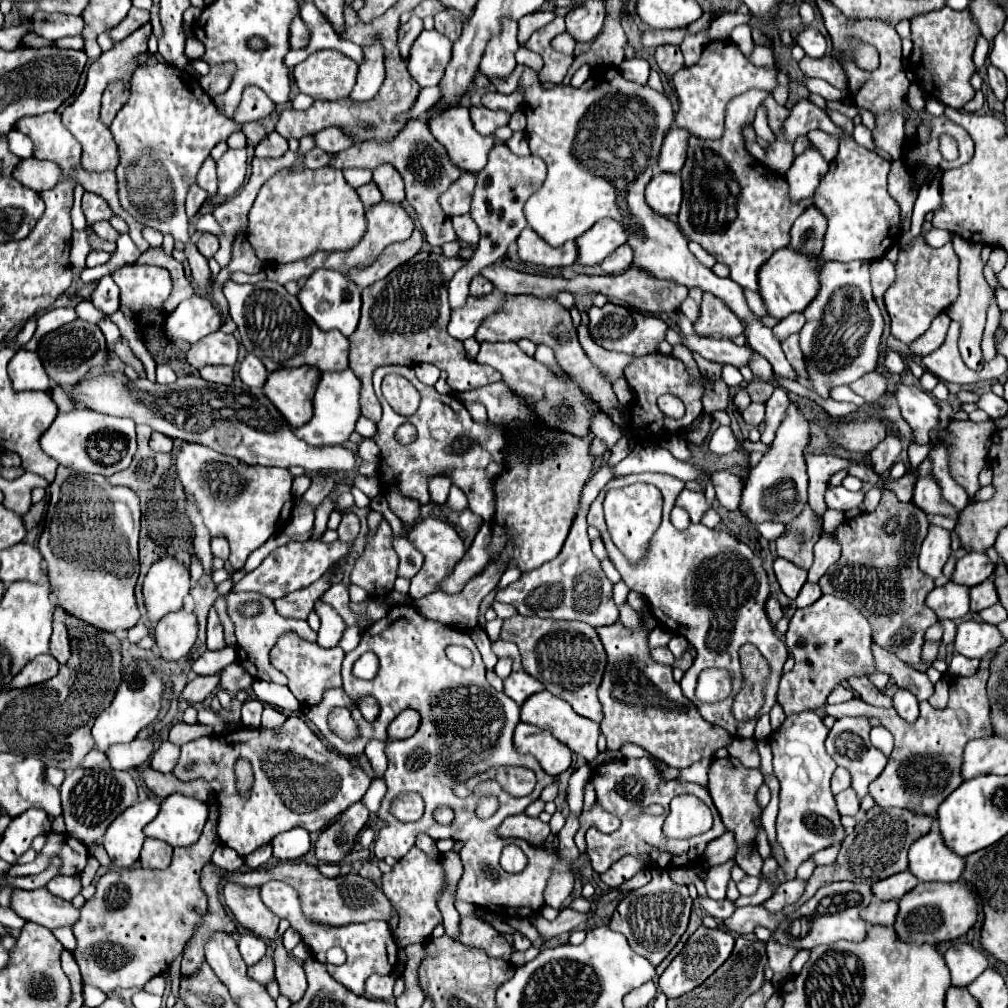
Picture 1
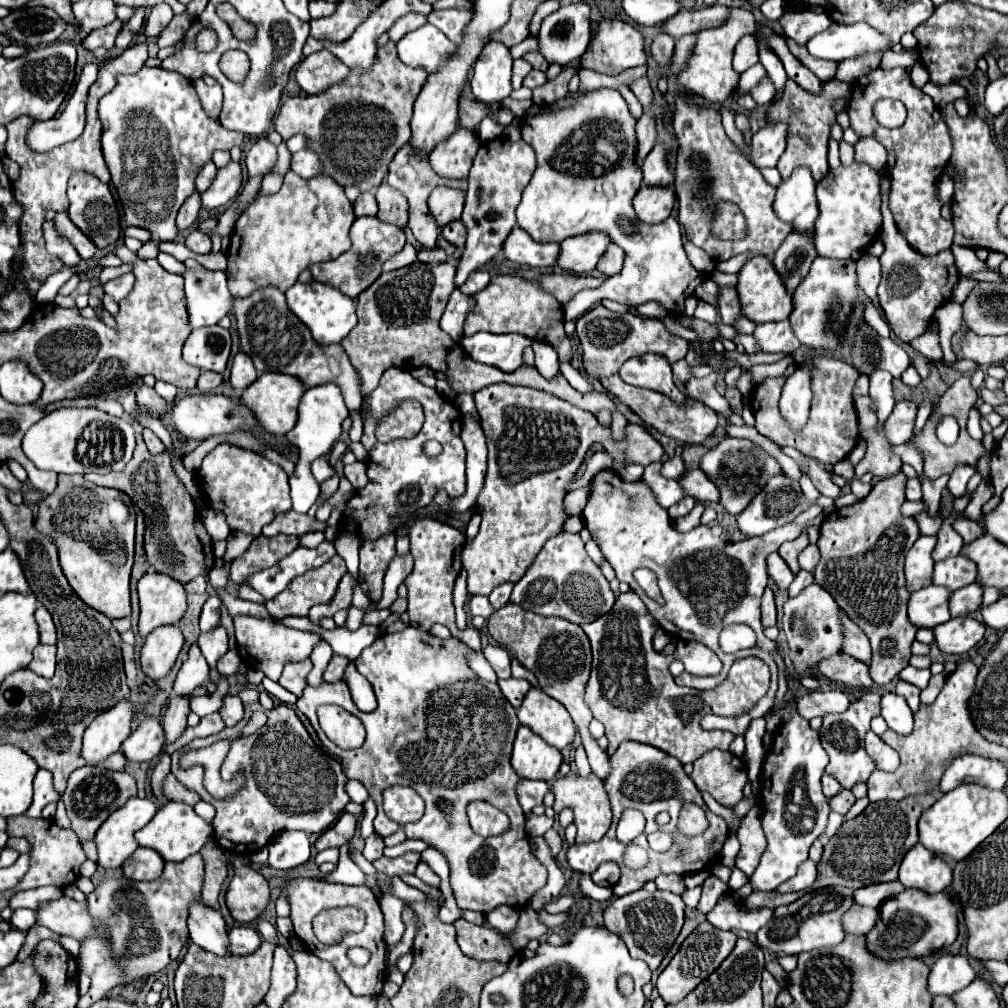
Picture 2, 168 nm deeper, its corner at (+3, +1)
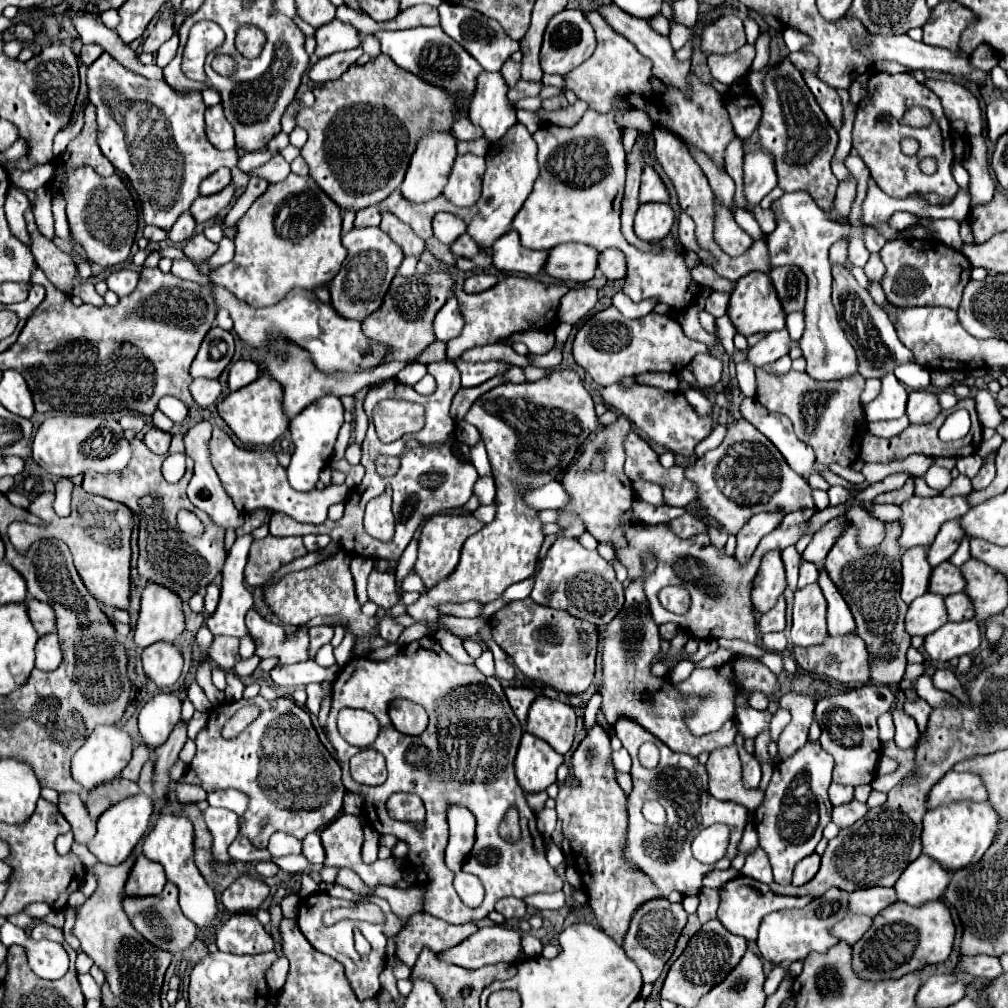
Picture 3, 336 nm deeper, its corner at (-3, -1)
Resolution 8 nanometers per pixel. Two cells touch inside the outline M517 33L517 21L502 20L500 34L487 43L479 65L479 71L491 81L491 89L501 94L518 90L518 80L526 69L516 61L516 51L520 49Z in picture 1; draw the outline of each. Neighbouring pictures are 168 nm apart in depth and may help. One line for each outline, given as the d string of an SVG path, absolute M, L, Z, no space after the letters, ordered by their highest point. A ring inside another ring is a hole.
M514 19L502 20L502 29L498 36L491 38L486 45L485 53L479 65L479 71L490 81L494 78L502 81L513 74L518 61L516 61L516 51L520 49L520 43L517 39L518 23Z
M518 64L511 76L505 78L505 80L498 80L494 78L493 81L491 81L491 89L493 91L496 91L501 94L511 94L514 91L518 90L518 80L521 78L521 74L523 74L523 71L525 71L526 66L523 66L523 64Z

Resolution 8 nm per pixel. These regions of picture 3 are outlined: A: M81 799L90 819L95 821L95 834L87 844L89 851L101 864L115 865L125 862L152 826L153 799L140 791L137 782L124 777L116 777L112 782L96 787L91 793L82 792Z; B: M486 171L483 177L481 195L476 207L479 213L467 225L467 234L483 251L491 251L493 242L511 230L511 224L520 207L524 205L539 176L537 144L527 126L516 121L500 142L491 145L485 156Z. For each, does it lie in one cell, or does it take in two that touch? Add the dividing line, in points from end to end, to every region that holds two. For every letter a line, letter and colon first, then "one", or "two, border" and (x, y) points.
A: two, border (140, 792), (129, 795), (108, 807), (95, 821)
B: one

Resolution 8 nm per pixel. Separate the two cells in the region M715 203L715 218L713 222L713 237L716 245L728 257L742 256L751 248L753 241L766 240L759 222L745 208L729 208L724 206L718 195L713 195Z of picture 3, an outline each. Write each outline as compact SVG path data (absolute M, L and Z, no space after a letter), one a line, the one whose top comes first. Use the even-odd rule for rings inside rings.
M714 194L713 197L715 203L714 242L728 257L740 257L751 248L753 238L738 226L732 208L724 206L718 195Z
M732 208L733 216L740 228L744 229L748 235L753 238L753 241L766 240L764 232L760 229L759 222L754 218L750 211L745 208Z

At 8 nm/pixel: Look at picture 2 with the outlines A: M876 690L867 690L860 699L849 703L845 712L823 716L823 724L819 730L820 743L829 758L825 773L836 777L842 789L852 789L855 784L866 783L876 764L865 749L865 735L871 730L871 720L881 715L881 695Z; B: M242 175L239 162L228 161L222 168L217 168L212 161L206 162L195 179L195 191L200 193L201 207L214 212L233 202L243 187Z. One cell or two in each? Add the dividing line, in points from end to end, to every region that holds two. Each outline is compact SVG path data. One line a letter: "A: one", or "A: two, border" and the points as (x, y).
A: one
B: two, border (217, 168), (209, 186), (200, 193)

